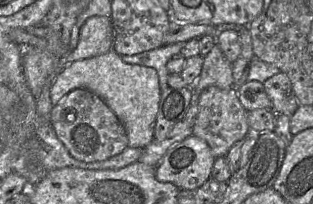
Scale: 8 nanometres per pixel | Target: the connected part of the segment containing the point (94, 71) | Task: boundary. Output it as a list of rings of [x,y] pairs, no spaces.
[[[114,51],[80,59],[66,65],[56,76],[50,89],[52,105],[76,88],[86,88],[100,96],[123,124],[128,146],[144,149],[154,140],[154,130],[161,89],[153,68],[125,63]]]

